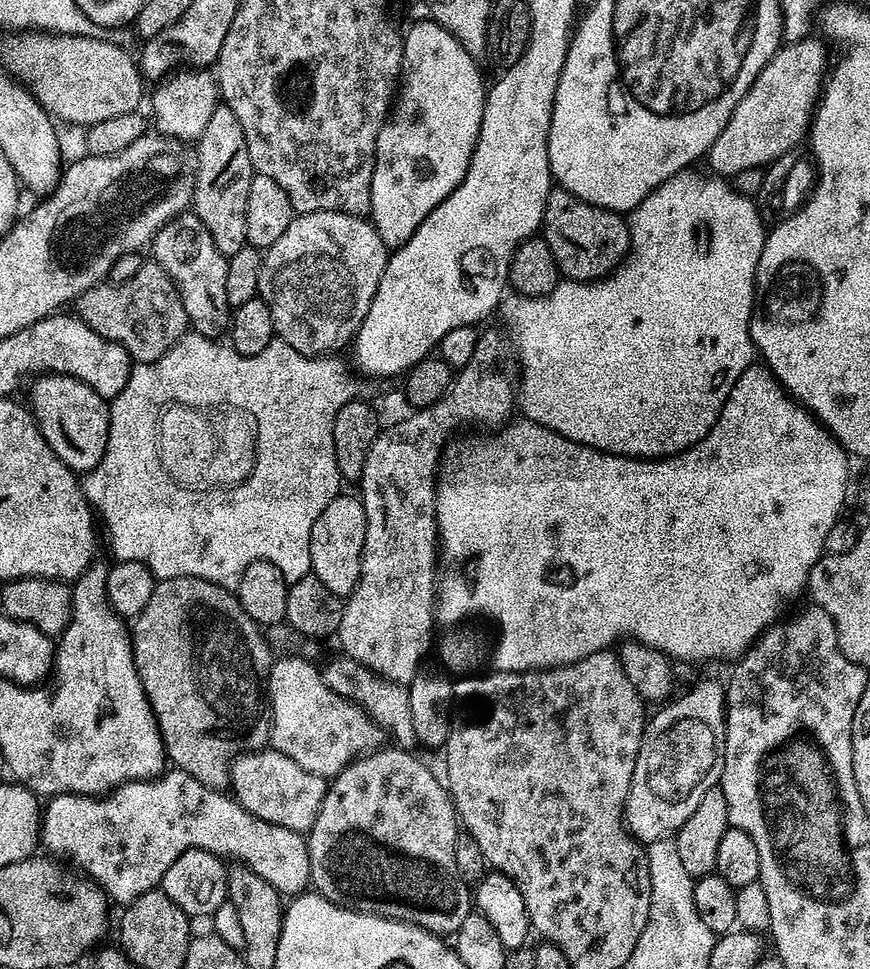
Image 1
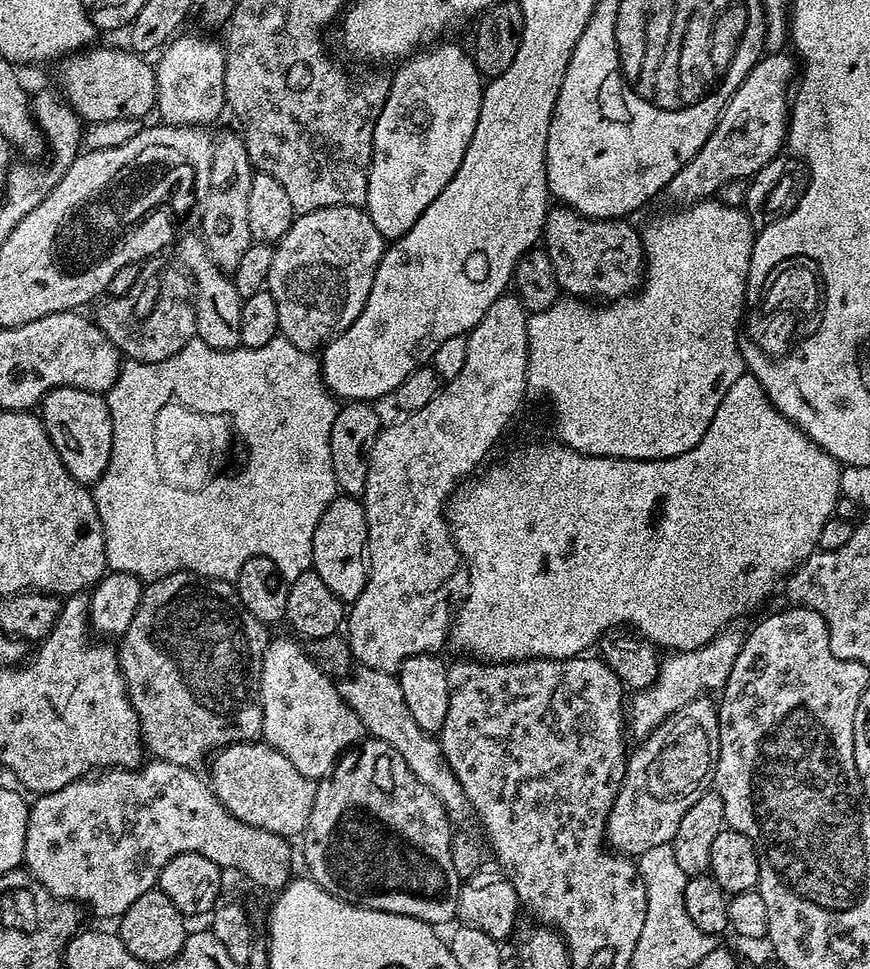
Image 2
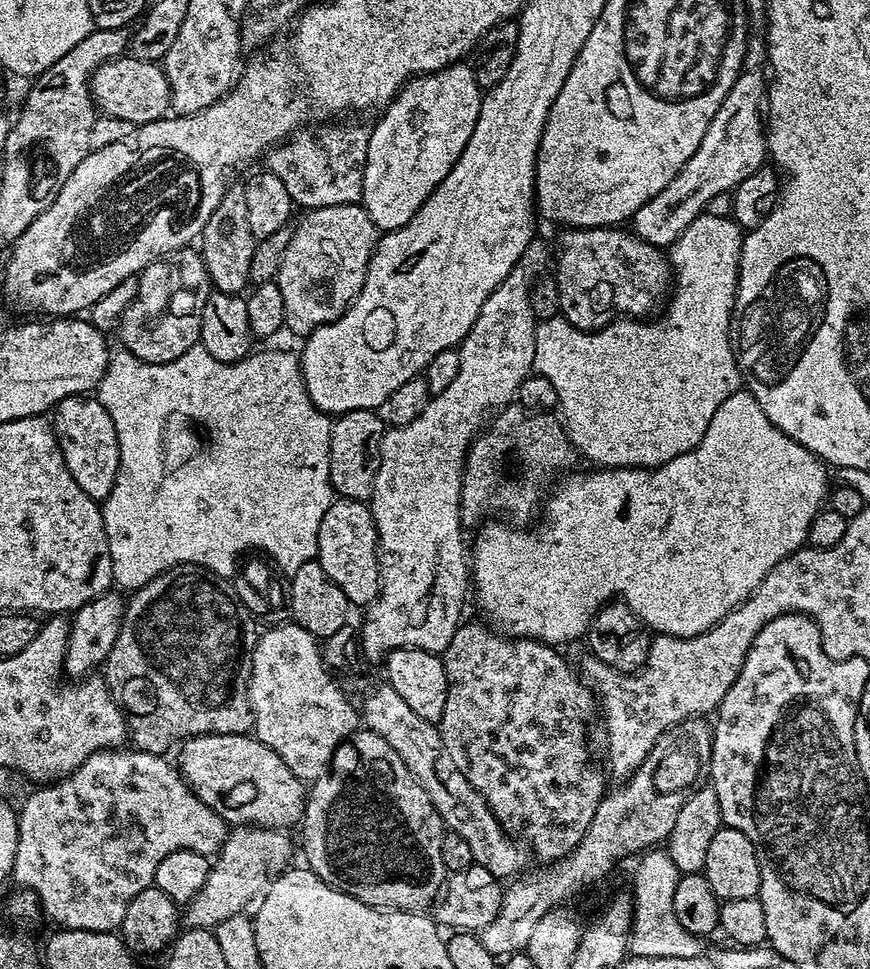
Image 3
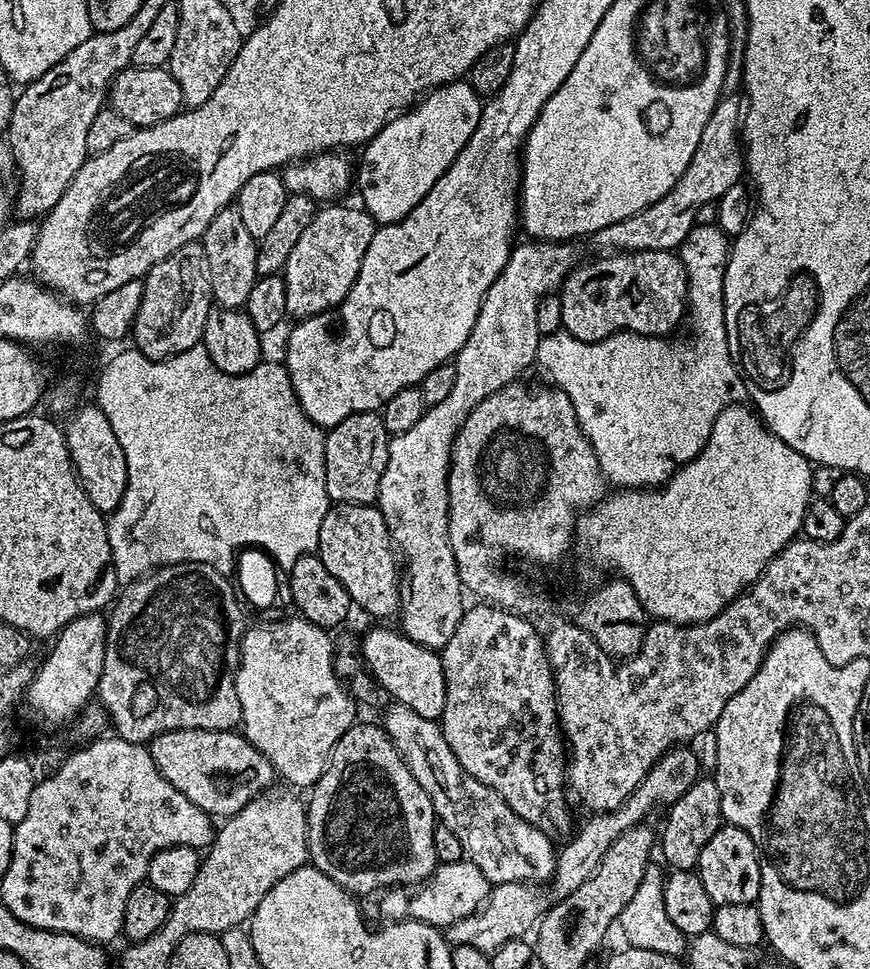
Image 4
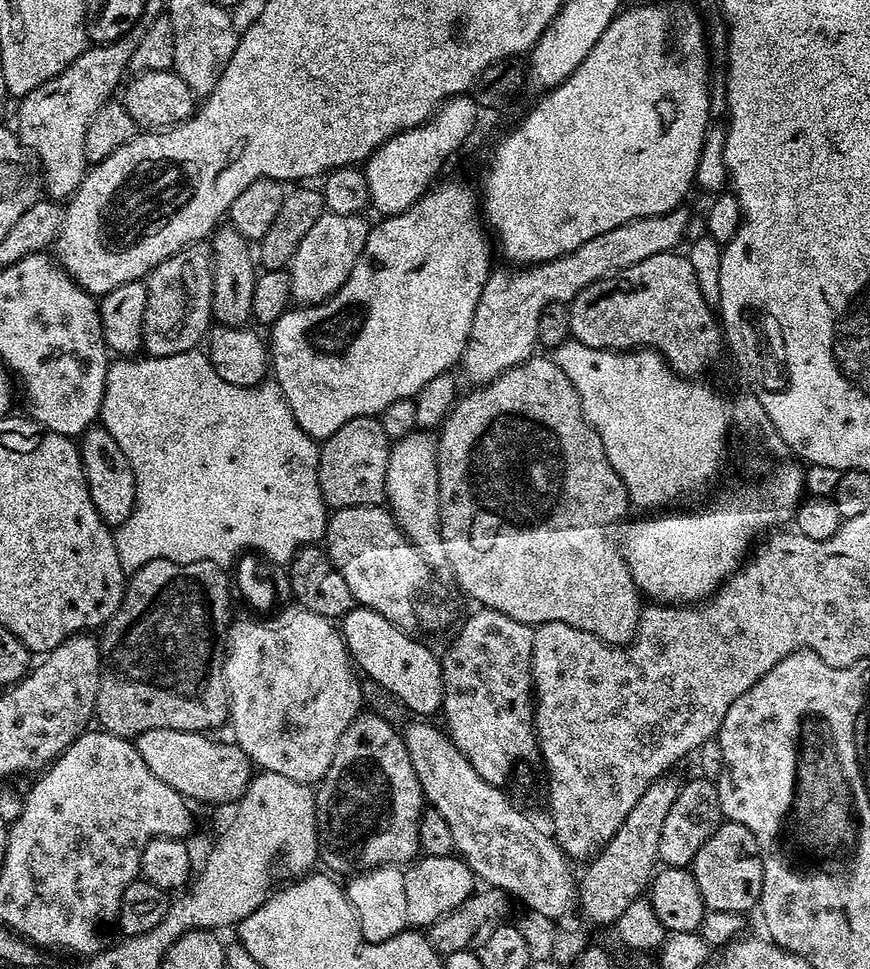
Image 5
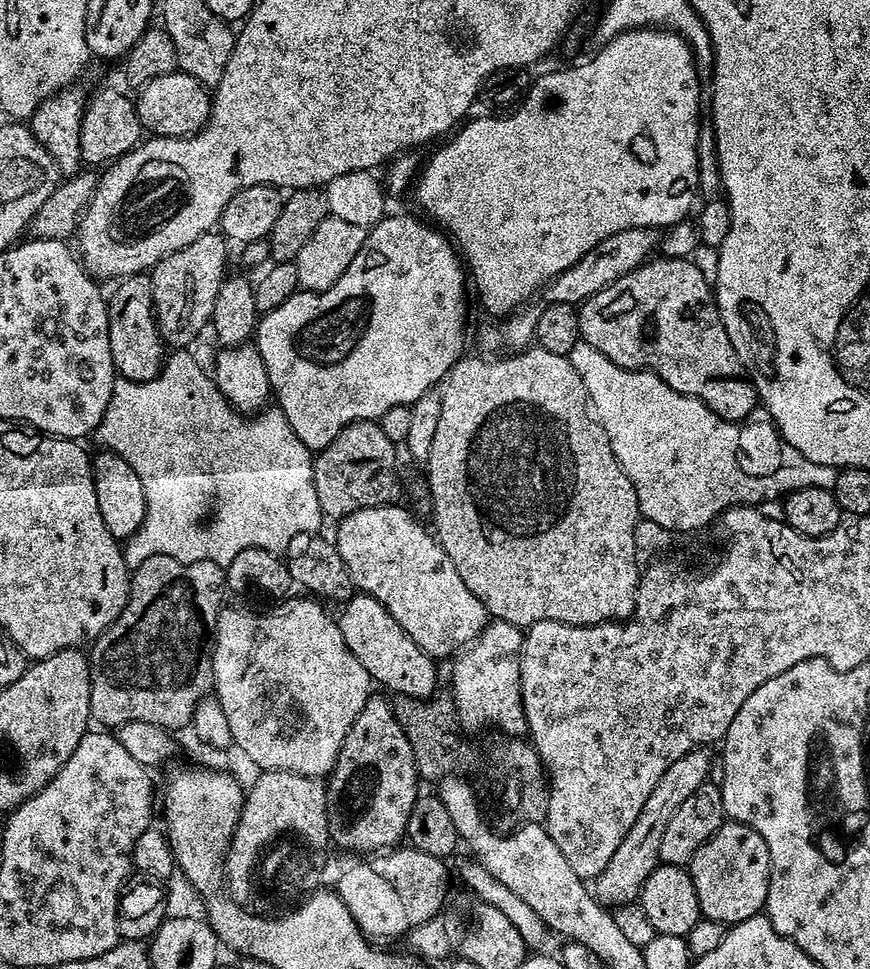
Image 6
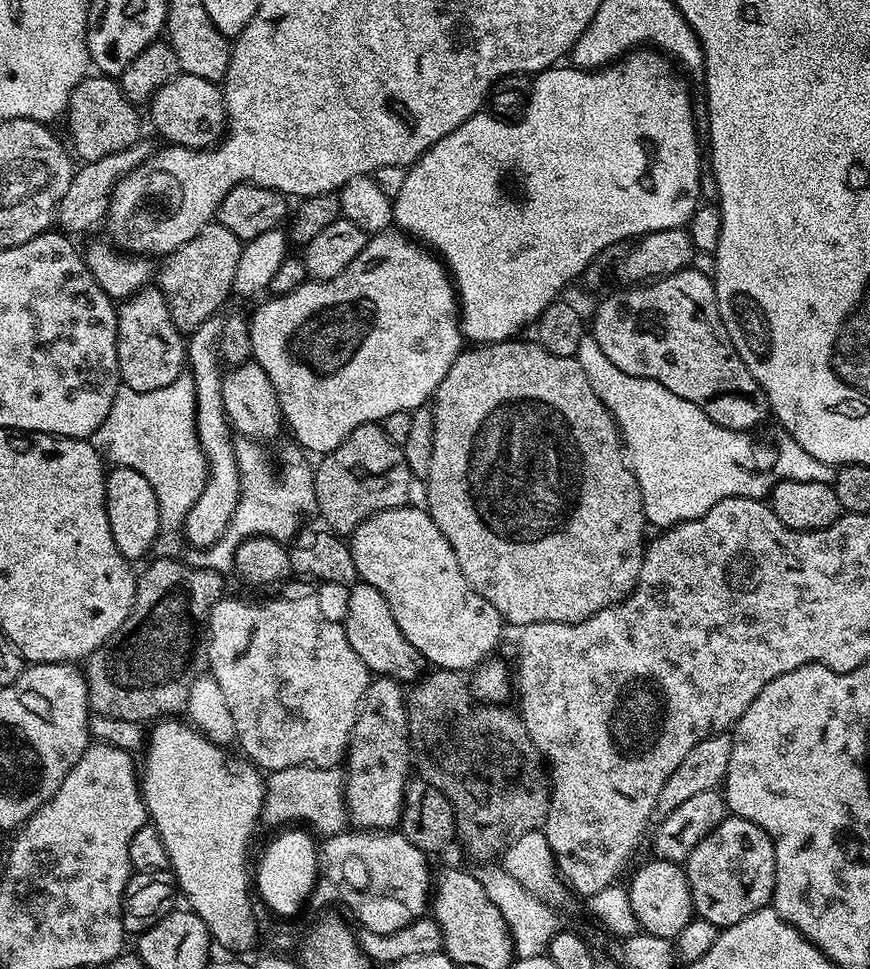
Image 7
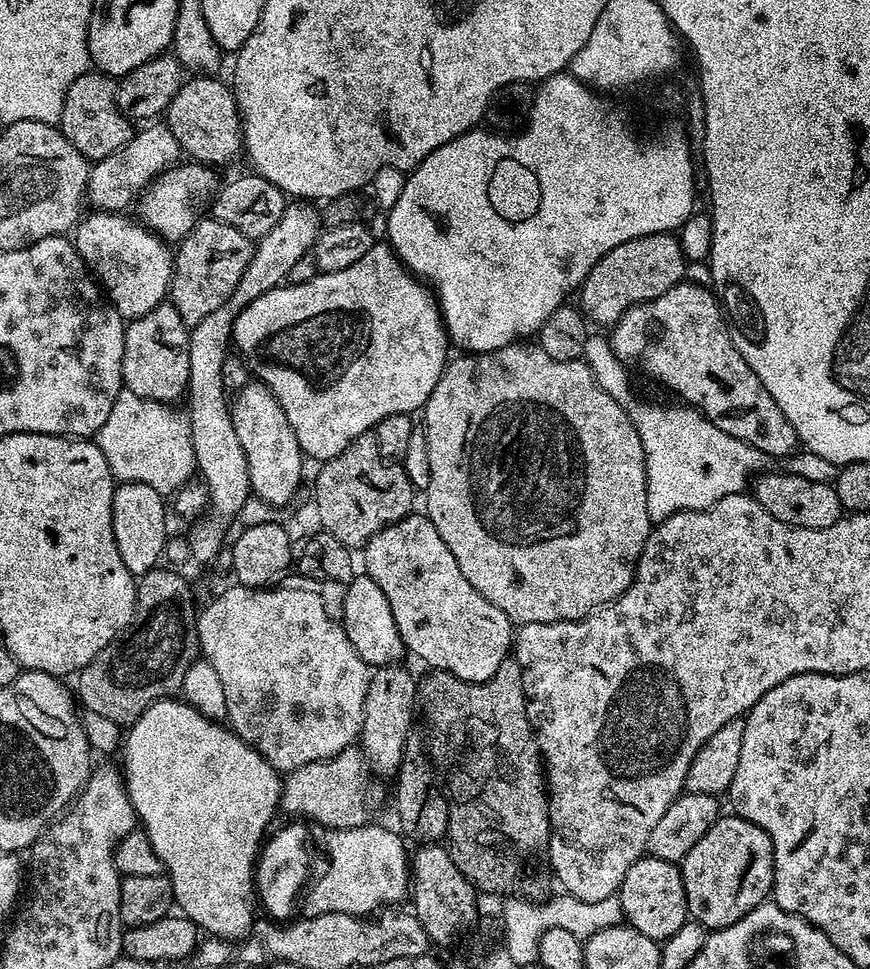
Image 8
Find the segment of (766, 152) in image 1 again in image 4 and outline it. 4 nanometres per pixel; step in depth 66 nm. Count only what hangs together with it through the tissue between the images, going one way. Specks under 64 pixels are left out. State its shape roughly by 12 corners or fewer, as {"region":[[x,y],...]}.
{"region":[[724,98],[674,190],[598,230],[600,254],[679,249],[745,172],[742,104]]}

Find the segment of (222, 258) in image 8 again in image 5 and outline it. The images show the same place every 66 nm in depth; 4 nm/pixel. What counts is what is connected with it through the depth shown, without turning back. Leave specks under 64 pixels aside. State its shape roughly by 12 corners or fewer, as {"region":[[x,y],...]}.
{"region":[[187,244],[146,277],[143,351],[209,335],[212,245]]}

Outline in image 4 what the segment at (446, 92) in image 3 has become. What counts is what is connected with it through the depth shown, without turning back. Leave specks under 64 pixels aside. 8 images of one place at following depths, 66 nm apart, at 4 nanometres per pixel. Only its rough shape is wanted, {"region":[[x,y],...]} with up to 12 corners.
{"region":[[467,79],[431,89],[363,145],[377,225],[406,218],[480,121]]}

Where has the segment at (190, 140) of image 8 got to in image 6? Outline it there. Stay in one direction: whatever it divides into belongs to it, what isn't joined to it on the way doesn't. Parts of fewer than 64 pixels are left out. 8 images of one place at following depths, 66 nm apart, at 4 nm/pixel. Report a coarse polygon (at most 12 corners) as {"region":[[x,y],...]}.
{"region":[[179,70],[139,85],[140,127],[190,136],[212,113],[212,96]]}

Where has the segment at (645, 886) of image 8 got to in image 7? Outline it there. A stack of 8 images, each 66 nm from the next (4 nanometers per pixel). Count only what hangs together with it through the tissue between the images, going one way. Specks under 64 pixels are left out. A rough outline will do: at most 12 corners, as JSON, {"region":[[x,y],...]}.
{"region":[[649,859],[626,884],[643,931],[675,941],[694,918],[687,871]]}

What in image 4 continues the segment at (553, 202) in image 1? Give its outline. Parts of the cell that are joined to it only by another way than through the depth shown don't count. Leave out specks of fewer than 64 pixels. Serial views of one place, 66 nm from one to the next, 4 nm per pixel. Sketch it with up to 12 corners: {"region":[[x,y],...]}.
{"region":[[675,251],[604,254],[564,279],[561,329],[671,337],[688,310]]}

